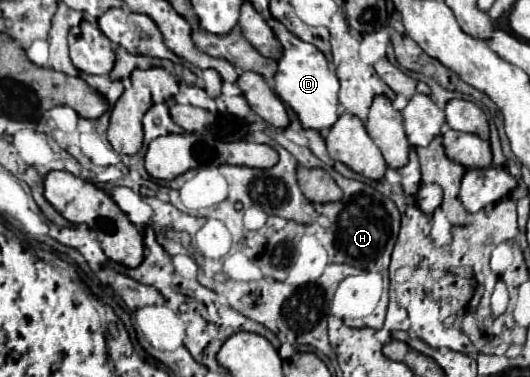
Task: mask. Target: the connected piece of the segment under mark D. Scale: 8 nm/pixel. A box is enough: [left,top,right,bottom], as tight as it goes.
[266,17,338,131]

